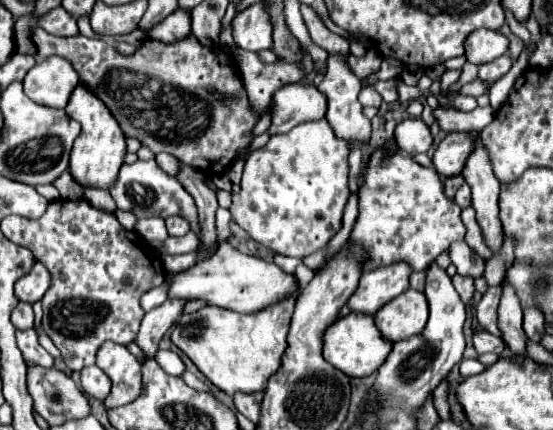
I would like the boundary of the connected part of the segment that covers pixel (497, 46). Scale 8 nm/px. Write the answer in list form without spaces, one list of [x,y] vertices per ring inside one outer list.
[[[478,30],[478,32],[472,32],[466,38],[464,48],[466,48],[468,62],[486,64],[488,60],[494,60],[494,58],[506,54],[506,50],[508,50],[508,38],[502,36],[500,32]]]

